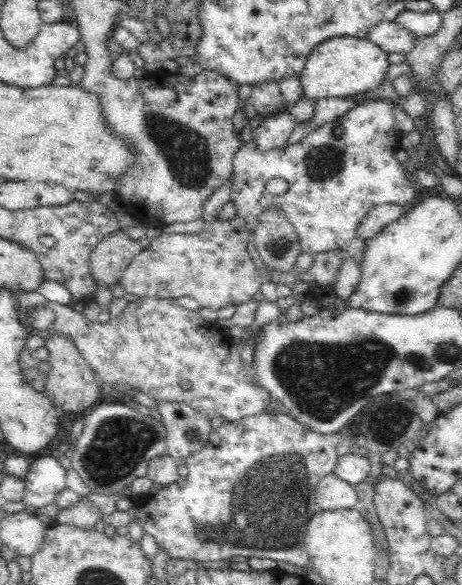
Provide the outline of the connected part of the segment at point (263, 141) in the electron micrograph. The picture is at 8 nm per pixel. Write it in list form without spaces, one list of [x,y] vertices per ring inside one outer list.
[[[283,109],[276,115],[264,117],[258,128],[253,129],[252,142],[258,151],[264,152],[284,147],[298,125],[296,117]]]

